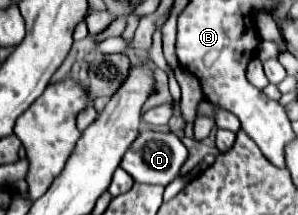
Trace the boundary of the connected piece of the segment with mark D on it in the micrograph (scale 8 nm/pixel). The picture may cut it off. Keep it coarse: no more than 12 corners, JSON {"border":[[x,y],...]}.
{"border":[[142,131],[120,167],[168,185],[188,157],[170,131]]}

